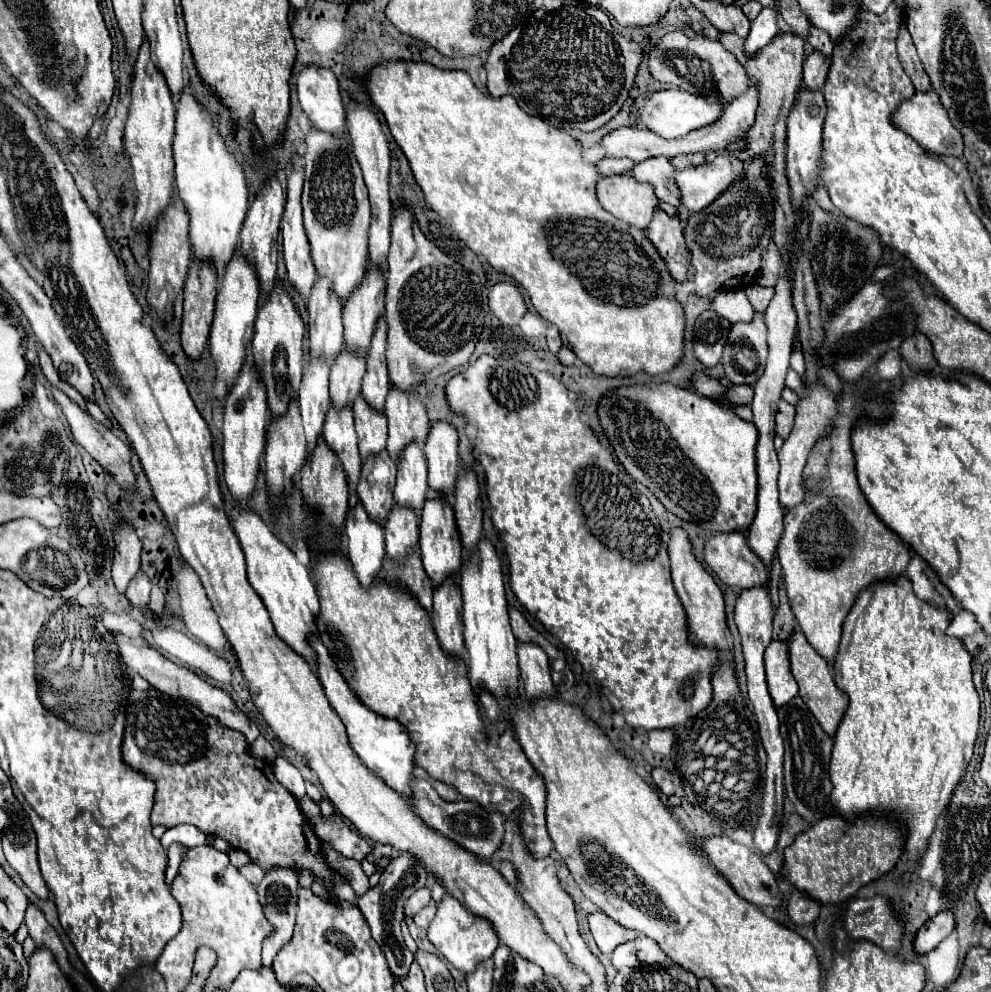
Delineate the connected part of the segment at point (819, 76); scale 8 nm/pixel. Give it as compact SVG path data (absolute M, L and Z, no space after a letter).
M815 50L803 64L803 84L809 88L823 88L829 72L829 60L823 52Z

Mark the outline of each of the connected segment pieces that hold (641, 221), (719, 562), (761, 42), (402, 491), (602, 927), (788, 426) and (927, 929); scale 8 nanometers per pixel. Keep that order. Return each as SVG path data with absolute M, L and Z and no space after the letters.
M627 174L599 178L597 196L607 212L637 228L647 228L653 220L653 212L659 208L653 188L639 184Z
M741 532L715 534L711 540L707 540L705 562L713 568L713 572L723 584L735 590L769 586L767 566L749 548L745 534L741 546Z
M763 8L757 14L757 18L751 22L749 36L745 38L745 44L743 44L745 54L747 56L757 54L757 50L767 46L777 34L779 34L779 26L777 26L777 18L775 18L775 10Z
M411 444L405 452L401 452L401 460L397 462L397 482L395 482L395 502L403 506L415 508L417 514L423 510L423 502L427 498L427 460L421 444Z
M595 912L589 916L589 928L603 954L611 954L619 944L637 938L637 932L621 928L621 924L617 924L603 912Z
M781 400L781 402L777 404L777 414L775 414L775 422L777 422L775 432L777 432L781 438L787 438L789 432L793 430L793 418L795 418L795 408L793 408L789 402Z
M939 912L939 914L935 914L917 932L917 936L915 936L915 952L927 954L945 936L949 936L953 932L953 928L955 928L955 916L953 916L953 912Z

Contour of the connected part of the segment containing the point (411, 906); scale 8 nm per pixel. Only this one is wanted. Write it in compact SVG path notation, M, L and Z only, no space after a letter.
M427 886L419 888L411 898L409 902L405 904L405 916L415 916L423 906L427 906L431 900L431 890Z

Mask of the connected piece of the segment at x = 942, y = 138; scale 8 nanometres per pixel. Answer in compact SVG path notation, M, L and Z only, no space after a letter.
M933 90L927 92L915 92L909 100L903 100L897 108L897 112L891 116L893 124L907 132L911 138L915 138L927 152L933 154L951 154L951 156L961 156L963 154L963 138L961 132L953 126L949 120L945 108L939 102L939 96Z

